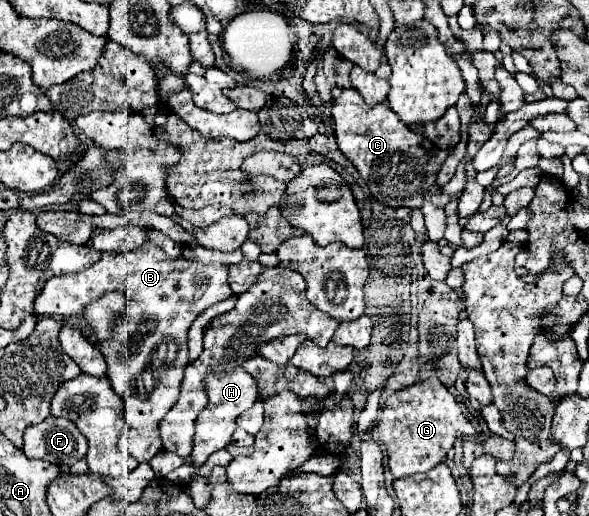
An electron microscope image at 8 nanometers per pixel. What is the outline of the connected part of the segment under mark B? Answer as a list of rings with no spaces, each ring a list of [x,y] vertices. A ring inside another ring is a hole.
[[[144,242],[140,248],[130,250],[130,252],[102,252],[102,258],[82,272],[50,278],[44,284],[42,294],[34,302],[36,314],[40,314],[40,316],[48,314],[48,316],[56,316],[60,320],[64,320],[68,316],[76,316],[78,320],[82,320],[84,308],[92,300],[98,300],[102,294],[122,292],[126,296],[126,306],[120,312],[120,316],[114,320],[112,334],[108,340],[96,342],[92,332],[88,332],[88,328],[82,328],[82,334],[104,356],[104,360],[108,364],[106,378],[110,380],[112,388],[124,400],[124,416],[128,420],[128,432],[122,436],[120,446],[128,454],[132,454],[138,462],[150,462],[152,456],[156,456],[156,452],[162,450],[158,424],[164,420],[166,412],[176,404],[178,394],[180,394],[180,382],[184,376],[184,368],[188,366],[188,330],[190,330],[192,322],[196,320],[196,316],[200,316],[200,312],[204,312],[208,306],[220,302],[220,300],[226,300],[232,296],[232,290],[230,290],[226,278],[228,278],[228,268],[220,262],[200,264],[200,262],[186,260],[182,256],[180,256],[180,260],[168,260],[168,256],[164,256],[164,250],[160,246],[156,246],[152,242]]]

